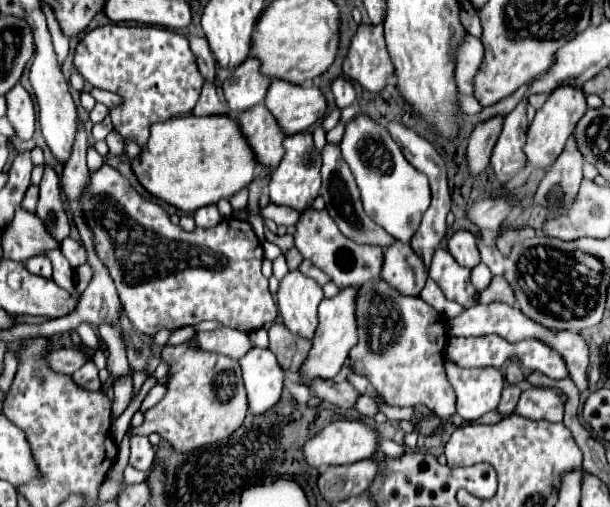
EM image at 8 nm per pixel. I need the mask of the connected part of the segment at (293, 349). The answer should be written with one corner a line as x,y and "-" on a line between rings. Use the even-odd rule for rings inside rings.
274,322
268,328
268,334
270,334
270,350
276,354
278,364
284,370
290,370
290,372
302,376
302,364
308,358
312,342
290,334
288,328
280,322

